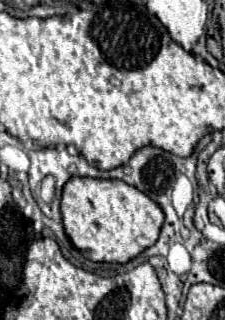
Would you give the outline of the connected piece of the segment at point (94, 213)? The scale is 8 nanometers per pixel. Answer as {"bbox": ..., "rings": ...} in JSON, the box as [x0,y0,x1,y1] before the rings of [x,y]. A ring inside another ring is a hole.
{"bbox":[61,178,163,264],"rings":[[[71,178],[63,186],[61,218],[73,246],[93,262],[127,264],[153,246],[163,226],[163,210],[137,188],[121,180]]]}

